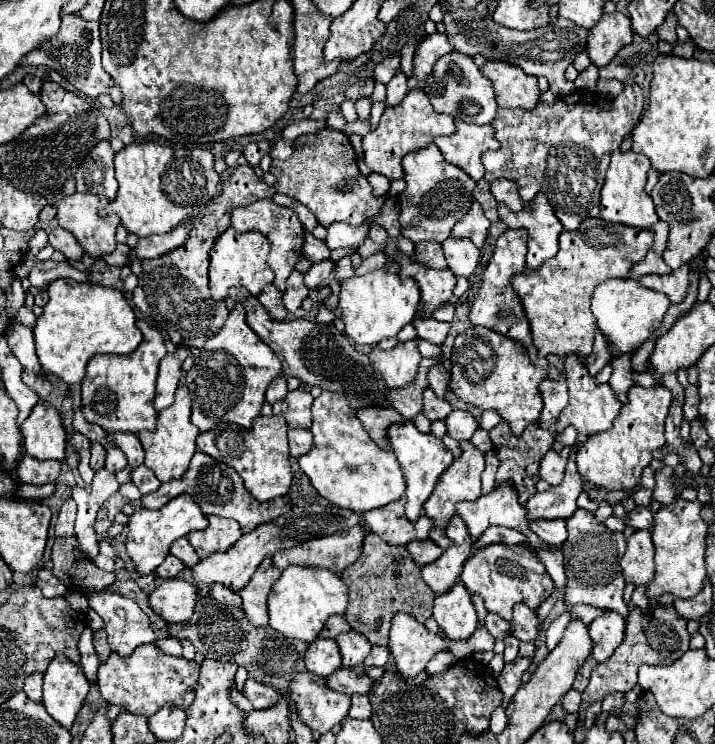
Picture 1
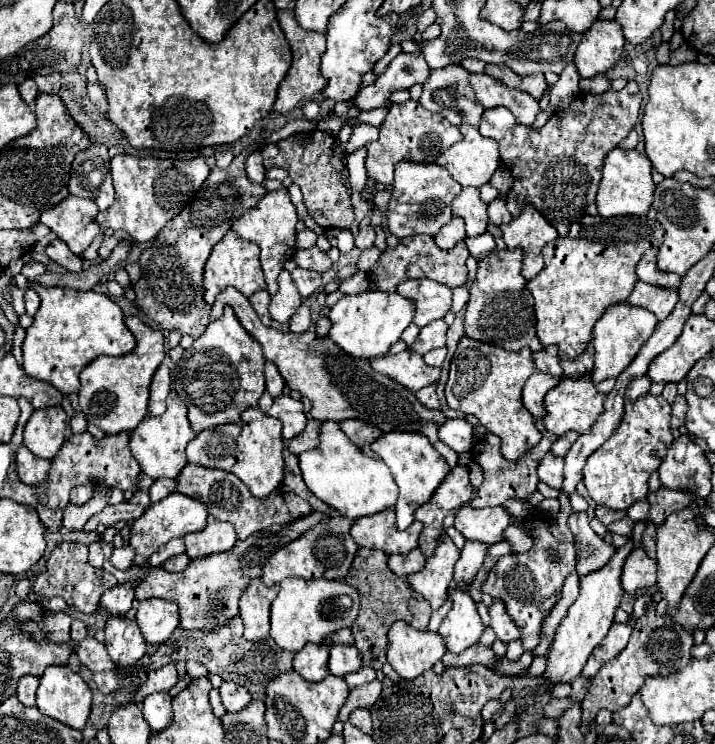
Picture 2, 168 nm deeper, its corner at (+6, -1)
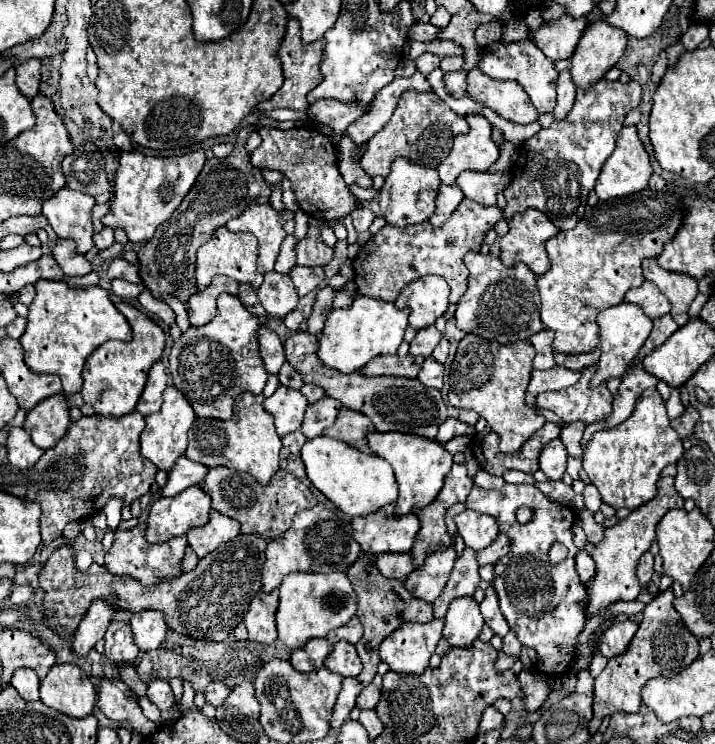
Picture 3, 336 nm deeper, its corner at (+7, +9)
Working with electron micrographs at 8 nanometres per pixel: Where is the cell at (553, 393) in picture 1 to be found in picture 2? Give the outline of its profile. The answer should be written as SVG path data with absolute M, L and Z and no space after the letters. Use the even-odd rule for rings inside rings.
M535 372L523 386L523 406L535 416L535 418L543 418L545 416L545 408L543 408L543 398L545 394L557 386L561 382L561 378L543 374L543 372Z

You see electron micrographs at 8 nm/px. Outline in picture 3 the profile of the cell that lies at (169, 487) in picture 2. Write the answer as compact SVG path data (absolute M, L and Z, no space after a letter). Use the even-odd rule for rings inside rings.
M180 456L178 462L172 466L172 470L168 470L166 486L160 490L162 496L176 496L178 492L182 492L194 484L202 484L206 470L208 470L206 466L196 464L196 462L188 460L186 456Z

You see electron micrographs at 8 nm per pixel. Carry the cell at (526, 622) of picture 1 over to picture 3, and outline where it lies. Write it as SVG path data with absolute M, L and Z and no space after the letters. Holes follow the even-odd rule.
M492 586L486 590L486 598L484 598L484 602L480 604L480 610L482 610L482 616L484 616L486 624L492 628L494 634L498 634L498 636L506 636L506 634L508 634L510 626L508 626L506 618L504 618L502 612L500 612L498 596L496 596L496 592L494 592Z

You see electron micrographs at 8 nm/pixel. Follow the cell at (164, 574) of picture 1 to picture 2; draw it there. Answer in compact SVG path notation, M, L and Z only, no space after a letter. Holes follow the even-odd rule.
M179 554L179 556L173 556L173 558L169 558L165 564L163 564L163 568L165 570L169 570L169 572L183 572L187 566L189 566L189 556L187 554Z

